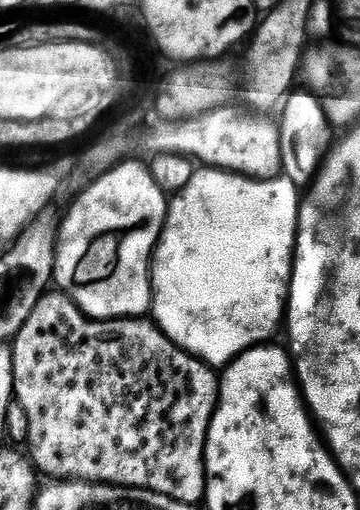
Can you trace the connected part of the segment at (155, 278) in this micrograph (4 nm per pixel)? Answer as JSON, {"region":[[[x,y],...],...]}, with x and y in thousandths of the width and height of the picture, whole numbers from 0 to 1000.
{"region":[[[564,327],[547,331],[525,361],[475,390],[464,406],[461,439],[450,449],[450,461],[439,467],[417,516],[417,565],[425,629],[439,645],[453,647],[500,684],[536,694],[542,702],[569,710],[586,722],[625,722],[681,686],[747,673],[758,665],[750,661],[769,651],[772,637],[778,641],[786,637],[789,618],[800,606],[806,541],[817,533],[817,486],[828,478],[828,447],[839,420],[828,380],[833,380],[833,369],[792,341],[778,341],[764,351],[708,351],[644,335]]]}

